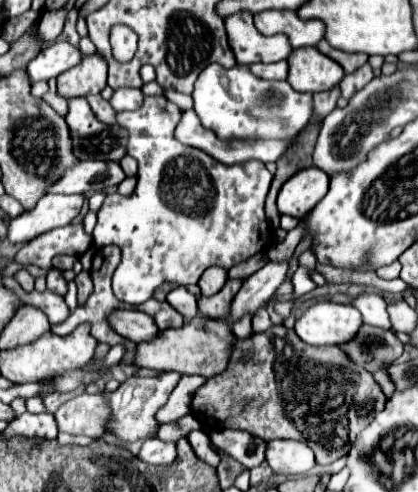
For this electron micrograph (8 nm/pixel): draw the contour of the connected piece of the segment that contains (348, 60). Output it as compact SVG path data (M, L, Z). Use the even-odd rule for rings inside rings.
M326 39L320 41L318 51L324 53L324 55L328 55L330 59L334 59L336 63L340 63L346 73L354 73L354 71L360 69L364 63L368 63L368 55L364 55L364 53L346 53L346 51L334 49Z

